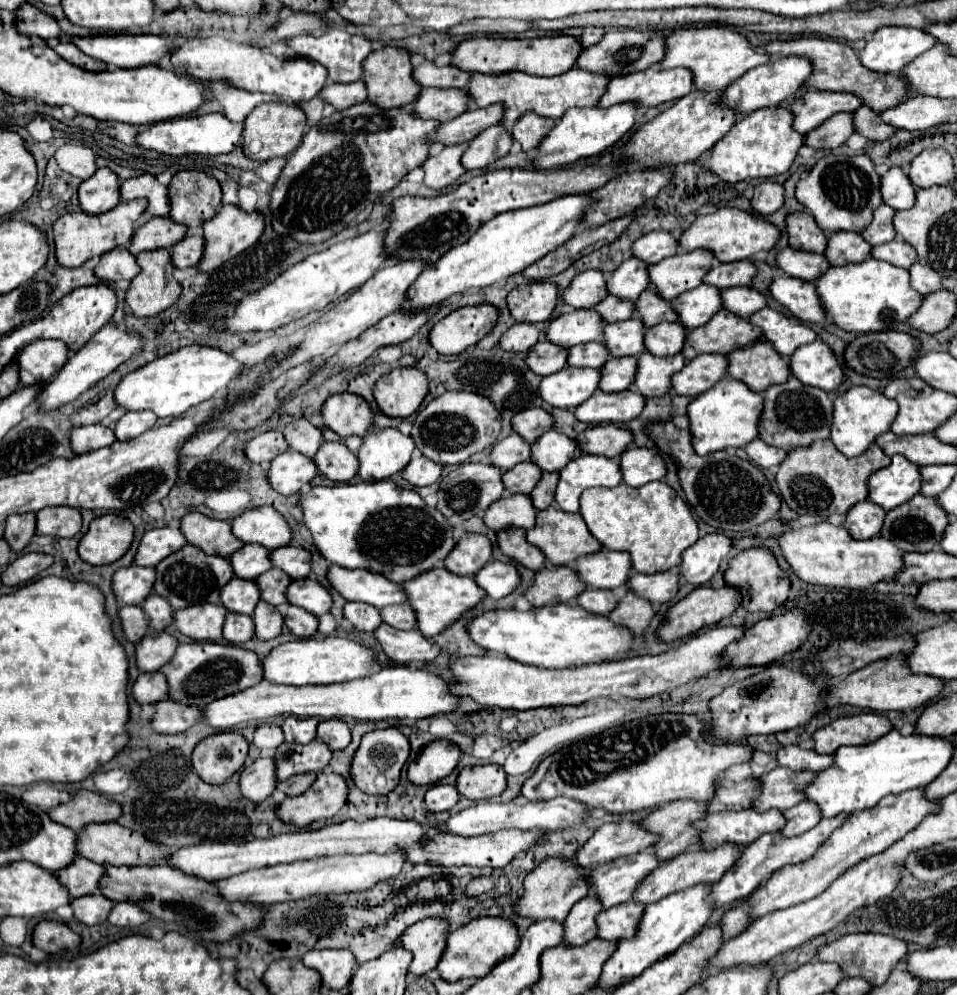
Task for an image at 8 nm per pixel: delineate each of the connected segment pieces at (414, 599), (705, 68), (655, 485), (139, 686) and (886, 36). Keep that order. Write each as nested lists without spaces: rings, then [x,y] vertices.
[[[437,565],[437,569],[429,571],[429,573],[421,573],[417,575],[413,581],[403,583],[403,589],[411,601],[411,605],[415,607],[417,613],[417,623],[419,629],[425,637],[435,637],[439,633],[443,633],[451,623],[455,623],[465,611],[473,609],[475,605],[479,605],[483,599],[487,599],[487,593],[475,583],[473,577],[461,577],[455,575],[451,571],[447,571],[445,567]]]
[[[713,25],[707,29],[679,29],[667,37],[665,43],[665,57],[659,63],[661,69],[685,67],[693,73],[693,87],[703,93],[713,93],[725,89],[733,77],[747,73],[749,69],[763,65],[769,61],[765,51],[755,49],[741,33],[733,29],[725,29],[721,25]]]
[[[653,481],[643,487],[593,487],[581,495],[579,511],[603,547],[615,551],[629,551],[633,569],[641,573],[667,571],[681,563],[681,553],[697,541],[697,521],[689,505],[677,495],[673,487],[663,481]]]
[[[161,671],[141,673],[133,685],[133,697],[139,703],[157,703],[157,701],[165,699],[167,693],[169,693],[169,685]]]
[[[881,27],[859,53],[861,65],[875,73],[899,73],[909,61],[933,47],[933,37],[911,27]]]

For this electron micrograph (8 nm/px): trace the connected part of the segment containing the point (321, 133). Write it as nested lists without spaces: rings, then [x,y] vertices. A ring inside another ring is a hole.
[[[369,101],[321,119],[291,153],[273,187],[269,201],[273,231],[283,237],[289,235],[299,243],[321,243],[345,227],[359,225],[369,217],[367,211],[373,209],[373,201],[381,193],[393,189],[411,169],[419,167],[429,157],[431,143],[427,137],[433,129],[437,129],[437,121],[421,121],[413,117],[409,109],[377,109],[377,105],[369,105]]]

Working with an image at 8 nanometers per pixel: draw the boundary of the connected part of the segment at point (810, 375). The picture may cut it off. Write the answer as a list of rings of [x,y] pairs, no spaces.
[[[821,339],[799,347],[791,357],[791,373],[807,385],[835,391],[845,381],[845,367]]]

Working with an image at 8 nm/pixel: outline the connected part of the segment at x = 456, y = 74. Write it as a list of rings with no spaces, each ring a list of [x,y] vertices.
[[[425,61],[413,69],[413,79],[421,87],[435,87],[435,89],[465,89],[465,81],[469,81],[471,73],[459,71],[457,67],[437,67],[433,61]]]

